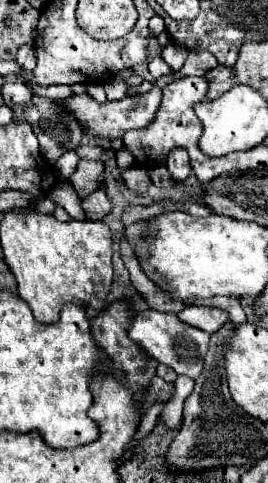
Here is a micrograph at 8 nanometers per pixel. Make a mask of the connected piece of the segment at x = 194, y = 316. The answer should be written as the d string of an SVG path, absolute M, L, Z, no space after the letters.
M189 304L177 316L179 316L179 320L183 320L183 322L187 322L199 330L205 330L209 334L217 332L229 318L219 308L199 308L199 306L189 306Z

